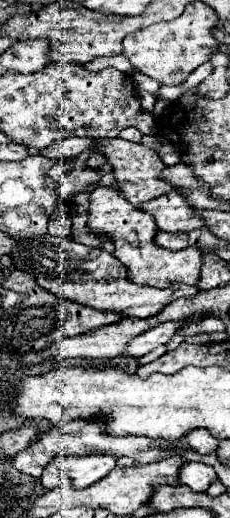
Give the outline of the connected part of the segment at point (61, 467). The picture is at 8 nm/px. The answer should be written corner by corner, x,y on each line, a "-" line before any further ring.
108,454
88,456
56,456
44,468
40,482
44,488
88,488
102,480
116,466
116,458

